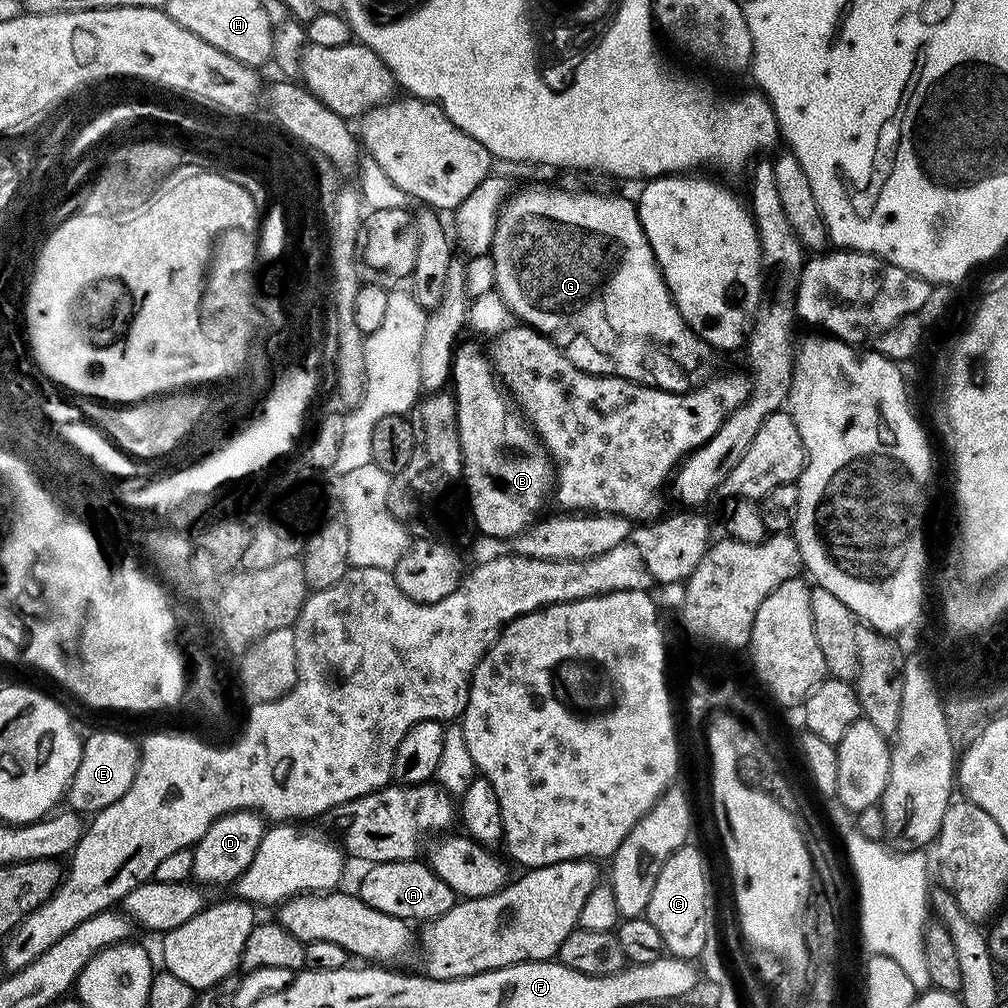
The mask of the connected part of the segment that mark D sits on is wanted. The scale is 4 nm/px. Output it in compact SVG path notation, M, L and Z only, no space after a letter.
M241 810L220 816L192 848L191 879L200 886L205 886L204 884L235 885L237 877L250 866L265 831L266 822L259 811Z

